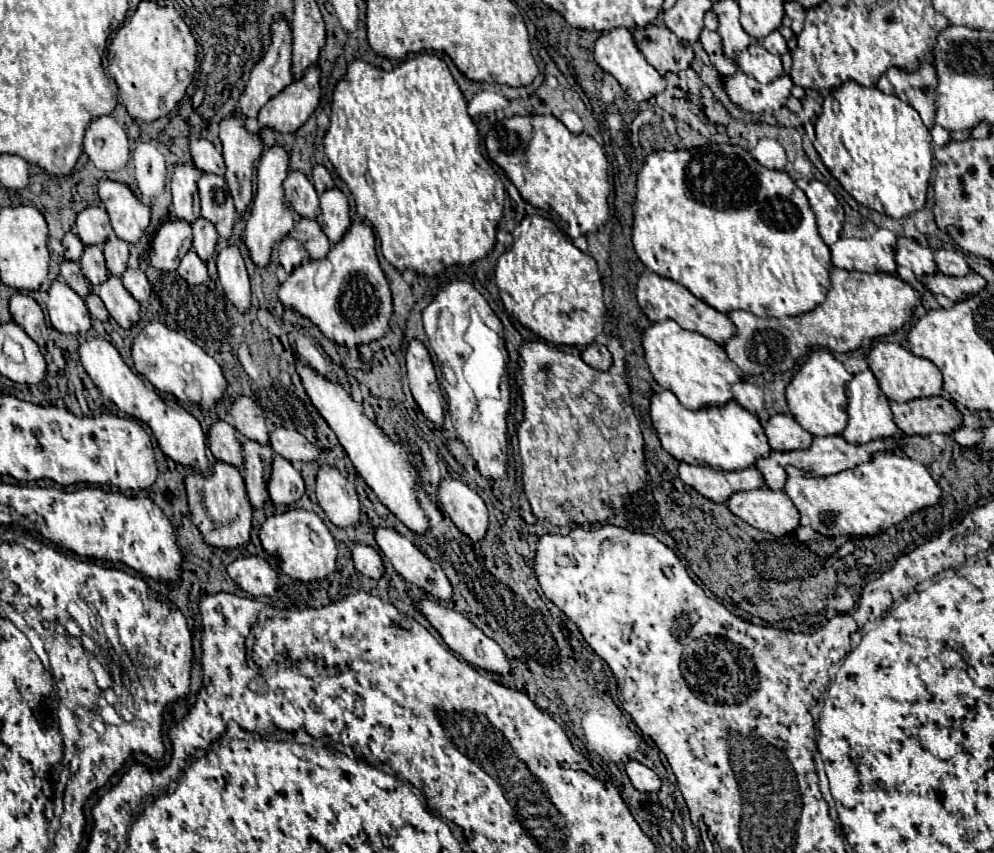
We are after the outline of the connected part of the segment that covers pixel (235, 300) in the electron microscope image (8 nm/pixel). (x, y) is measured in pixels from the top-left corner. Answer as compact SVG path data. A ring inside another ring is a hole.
M231 245L217 255L217 269L227 299L239 309L239 313L245 313L249 309L251 293L249 293L249 277L245 261L237 245Z

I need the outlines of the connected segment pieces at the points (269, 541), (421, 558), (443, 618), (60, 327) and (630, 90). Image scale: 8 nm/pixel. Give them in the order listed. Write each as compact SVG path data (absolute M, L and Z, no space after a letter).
M291 509L281 515L267 517L267 521L259 529L259 539L263 549L279 559L279 567L285 575L297 581L319 581L329 577L335 571L337 547L333 535L329 533L327 525L321 517L313 511L305 509Z
M381 527L375 531L375 539L385 553L385 557L393 563L395 571L415 587L423 589L427 595L447 601L453 597L453 587L443 573L441 565L427 559L409 539L401 537L397 531Z
M423 599L417 603L417 609L421 609L421 613L429 619L429 623L439 631L439 635L443 637L443 641L447 643L447 647L451 651L455 651L457 655L461 655L469 665L473 667L481 667L485 671L491 671L491 673L497 673L497 675L509 675L511 673L511 663L507 659L507 655L503 653L503 649L493 641L489 639L479 627L475 627L465 615L453 611L453 609L447 609L445 605L441 603L435 603L431 599Z
M61 277L55 279L49 287L47 311L51 325L59 333L81 335L91 329L91 317L89 309L85 307L85 301L69 285L65 285Z
M619 27L619 29L613 29L613 31L603 33L603 35L597 39L593 53L595 53L595 61L597 61L607 73L611 73L611 75L619 81L619 85L627 91L627 95L629 95L633 101L637 101L637 103L639 103L639 101L647 101L647 99L651 99L653 95L657 95L657 93L661 93L661 91L665 89L665 79L663 79L663 77L657 73L657 69L651 67L651 65L645 61L645 57L639 53L639 49L637 49L637 45L635 45L635 39L633 39L633 35L629 33L629 29Z

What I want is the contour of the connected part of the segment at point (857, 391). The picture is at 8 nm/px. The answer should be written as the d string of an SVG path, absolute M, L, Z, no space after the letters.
M865 369L857 375L853 375L849 389L847 389L847 397L849 397L849 423L847 429L843 431L843 437L849 443L869 443L877 437L897 437L901 435L899 427L893 421L893 413L889 407L889 399L885 397L885 393L879 387L877 377L873 375L871 369Z

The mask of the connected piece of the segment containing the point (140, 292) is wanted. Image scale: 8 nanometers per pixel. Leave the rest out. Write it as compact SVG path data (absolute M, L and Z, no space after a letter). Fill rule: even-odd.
M127 269L123 275L121 275L121 281L125 285L125 289L131 293L131 297L137 301L137 303L147 303L149 299L149 293L151 293L151 287L149 287L149 281L145 277L145 273L141 269L133 271L133 269Z

